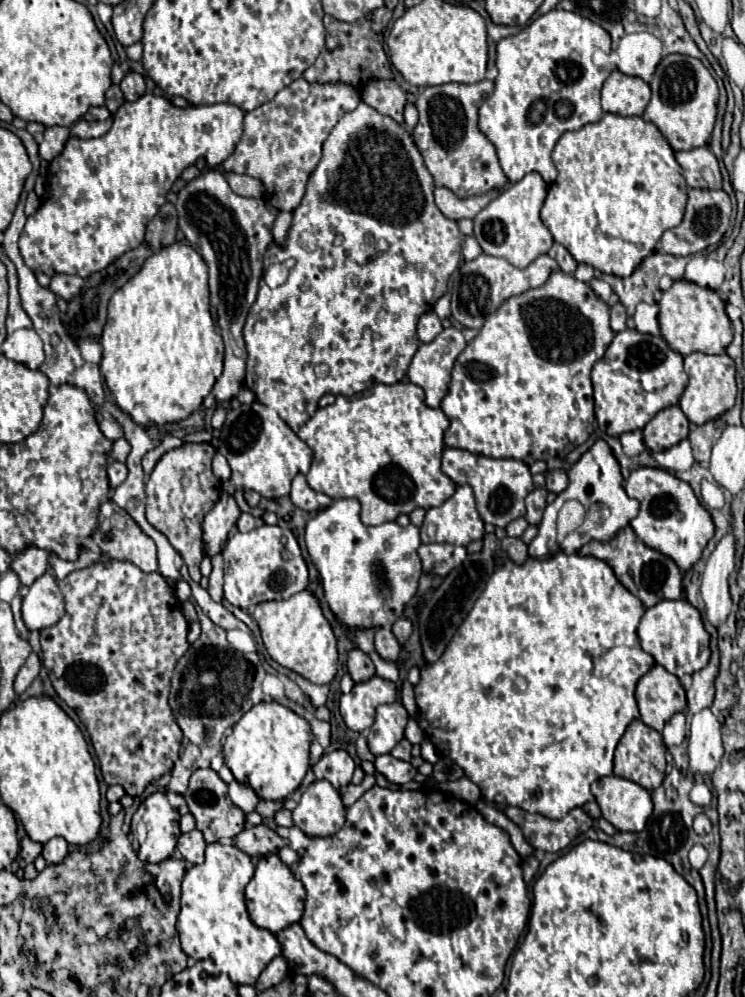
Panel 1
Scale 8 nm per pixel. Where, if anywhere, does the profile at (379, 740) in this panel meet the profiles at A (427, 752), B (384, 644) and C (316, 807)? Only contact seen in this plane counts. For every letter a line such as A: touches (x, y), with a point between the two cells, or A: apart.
A: apart
B: apart
C: apart

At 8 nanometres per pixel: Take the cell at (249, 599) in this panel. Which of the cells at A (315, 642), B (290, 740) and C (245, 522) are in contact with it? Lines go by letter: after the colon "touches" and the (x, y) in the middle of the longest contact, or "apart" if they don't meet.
A: touches (278, 599)
B: apart
C: touches (249, 530)

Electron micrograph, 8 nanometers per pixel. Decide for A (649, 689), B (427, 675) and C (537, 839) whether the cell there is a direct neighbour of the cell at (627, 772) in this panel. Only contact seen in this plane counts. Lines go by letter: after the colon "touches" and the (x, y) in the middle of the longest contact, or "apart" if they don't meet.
A: touches (649, 726)
B: touches (618, 741)
C: apart

